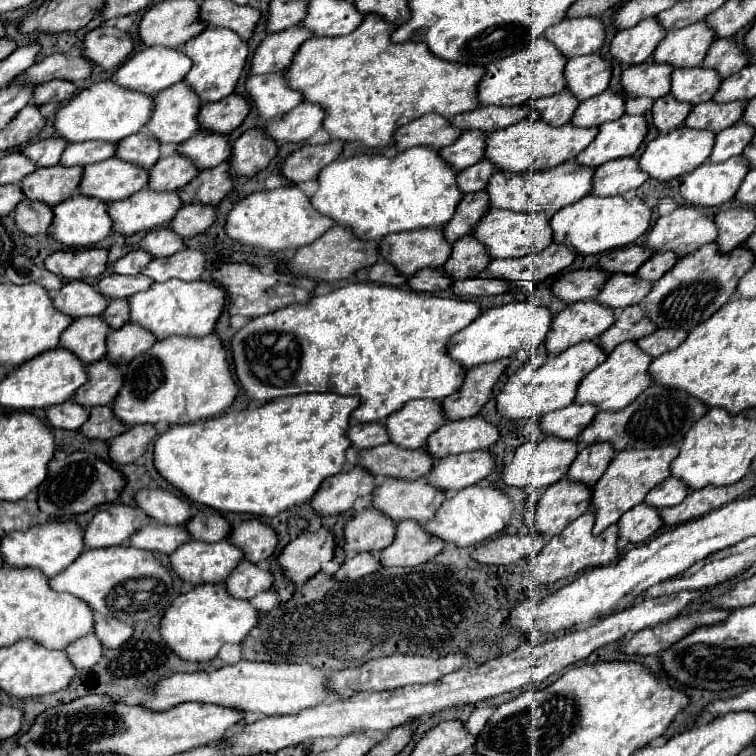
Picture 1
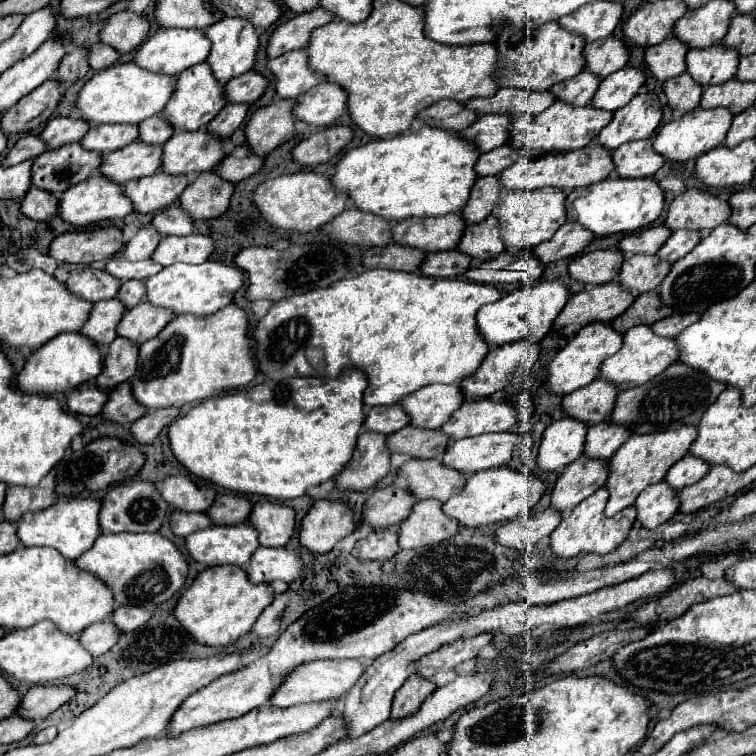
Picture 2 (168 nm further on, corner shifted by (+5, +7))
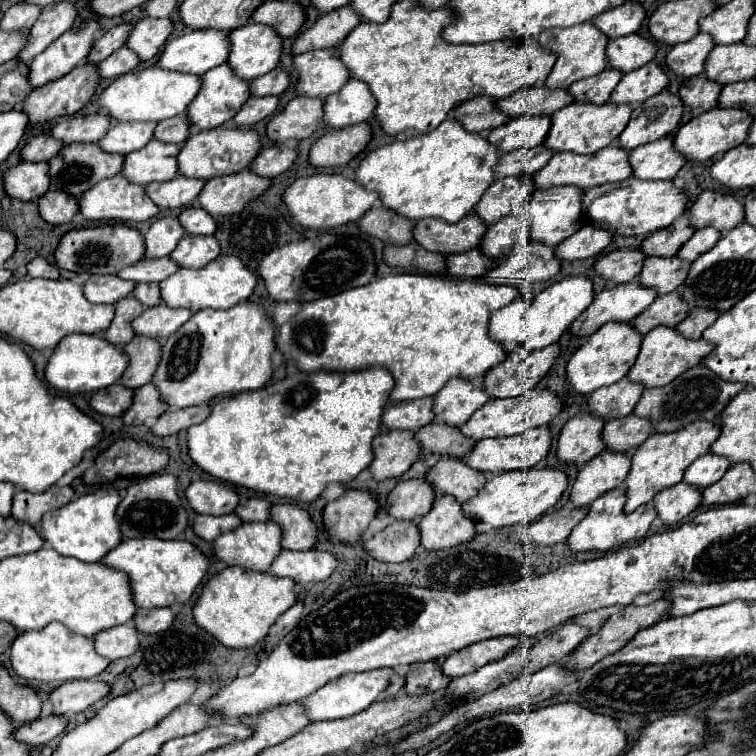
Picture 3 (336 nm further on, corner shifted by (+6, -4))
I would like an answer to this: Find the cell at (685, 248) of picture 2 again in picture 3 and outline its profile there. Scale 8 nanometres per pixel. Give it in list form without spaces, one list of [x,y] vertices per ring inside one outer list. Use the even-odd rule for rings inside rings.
[[[714,227],[698,229],[698,231],[692,235],[692,239],[680,249],[678,257],[680,257],[680,259],[688,259],[688,261],[698,259],[702,253],[710,251],[710,249],[718,243],[720,235],[722,235],[722,233],[720,233],[718,229],[714,229]]]

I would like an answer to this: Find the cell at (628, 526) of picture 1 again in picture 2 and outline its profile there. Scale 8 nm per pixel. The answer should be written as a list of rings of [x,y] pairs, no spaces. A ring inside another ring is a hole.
[[[665,482],[653,484],[637,496],[635,508],[637,508],[637,520],[635,520],[637,526],[649,530],[657,528],[677,512],[679,508],[677,492],[671,490],[671,486]]]

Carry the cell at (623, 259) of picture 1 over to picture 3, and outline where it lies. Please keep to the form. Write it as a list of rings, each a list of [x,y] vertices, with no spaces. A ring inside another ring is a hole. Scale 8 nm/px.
[[[686,227],[682,231],[676,229],[662,229],[652,235],[648,235],[642,243],[642,249],[648,257],[672,257],[680,251],[680,247],[694,235],[694,227]]]

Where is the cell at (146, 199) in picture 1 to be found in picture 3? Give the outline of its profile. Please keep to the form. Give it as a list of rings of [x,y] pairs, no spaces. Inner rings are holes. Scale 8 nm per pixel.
[[[178,175],[170,181],[150,183],[146,187],[146,193],[148,197],[152,197],[154,203],[158,203],[158,207],[178,209],[178,207],[192,205],[204,185],[206,185],[204,179],[190,179],[190,177]]]

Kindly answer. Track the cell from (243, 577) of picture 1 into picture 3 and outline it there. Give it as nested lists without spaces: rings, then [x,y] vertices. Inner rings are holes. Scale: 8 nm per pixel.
[[[284,551],[272,563],[270,573],[278,577],[292,577],[300,585],[308,581],[324,581],[332,575],[338,565],[338,557],[328,551]]]

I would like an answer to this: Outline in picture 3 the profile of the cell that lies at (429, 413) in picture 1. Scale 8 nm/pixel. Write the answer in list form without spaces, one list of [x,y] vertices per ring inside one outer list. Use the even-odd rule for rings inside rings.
[[[452,377],[450,383],[436,393],[436,421],[462,427],[474,411],[478,411],[492,397],[470,379]]]

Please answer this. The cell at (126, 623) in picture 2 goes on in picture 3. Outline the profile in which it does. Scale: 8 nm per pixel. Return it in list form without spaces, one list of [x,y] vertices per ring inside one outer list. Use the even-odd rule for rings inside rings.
[[[154,607],[154,609],[138,609],[134,617],[134,625],[140,627],[142,633],[158,633],[166,631],[174,621],[174,609],[170,607]]]

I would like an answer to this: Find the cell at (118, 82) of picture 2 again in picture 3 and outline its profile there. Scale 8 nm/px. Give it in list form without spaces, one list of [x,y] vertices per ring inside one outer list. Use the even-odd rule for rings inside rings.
[[[158,65],[142,67],[114,79],[100,95],[100,107],[116,121],[162,121],[186,113],[202,85],[200,75],[168,71]]]

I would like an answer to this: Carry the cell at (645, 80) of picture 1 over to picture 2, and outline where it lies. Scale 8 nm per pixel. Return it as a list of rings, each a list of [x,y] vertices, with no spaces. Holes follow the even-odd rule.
[[[667,38],[661,44],[647,48],[643,62],[655,80],[665,82],[685,72],[685,52],[687,50],[689,48],[685,48],[685,44],[677,44],[677,40]]]

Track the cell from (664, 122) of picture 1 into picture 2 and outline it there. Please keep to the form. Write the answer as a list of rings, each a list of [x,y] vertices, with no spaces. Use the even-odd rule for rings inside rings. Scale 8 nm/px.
[[[685,72],[663,84],[663,94],[667,98],[667,106],[673,112],[679,110],[681,114],[687,114],[699,106],[701,92],[703,92],[703,88],[699,84],[693,84],[693,80],[689,80],[689,74],[685,74]]]

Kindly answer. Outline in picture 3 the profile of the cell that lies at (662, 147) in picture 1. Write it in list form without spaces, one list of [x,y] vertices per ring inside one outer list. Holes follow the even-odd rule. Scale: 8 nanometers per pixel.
[[[714,107],[710,111],[700,113],[698,117],[690,119],[686,125],[682,125],[674,135],[674,145],[682,155],[686,155],[686,159],[692,159],[692,161],[704,161],[706,159],[708,161],[712,157],[726,153],[728,149],[734,149],[736,145],[742,145],[748,137],[752,121],[754,121],[754,117],[744,109]]]

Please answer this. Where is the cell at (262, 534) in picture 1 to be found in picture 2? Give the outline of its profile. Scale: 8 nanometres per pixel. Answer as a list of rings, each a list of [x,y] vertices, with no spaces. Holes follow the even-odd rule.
[[[267,500],[255,502],[249,524],[259,534],[259,544],[269,548],[285,546],[295,530],[295,512],[287,506],[271,504]]]

